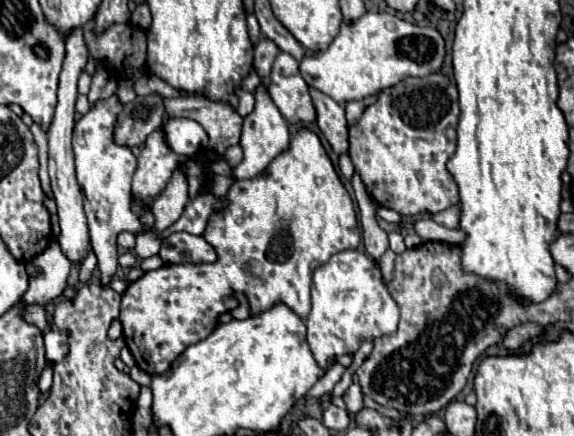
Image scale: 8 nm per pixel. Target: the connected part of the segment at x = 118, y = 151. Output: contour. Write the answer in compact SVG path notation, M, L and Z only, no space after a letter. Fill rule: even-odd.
M117 94L97 100L91 110L75 120L73 128L73 154L75 154L75 174L85 196L85 214L89 222L91 246L97 254L97 268L101 272L101 286L107 288L117 266L117 236L119 232L143 232L139 222L141 212L131 204L131 178L137 168L137 158L131 148L119 146L113 138L117 126L117 116L123 110Z

